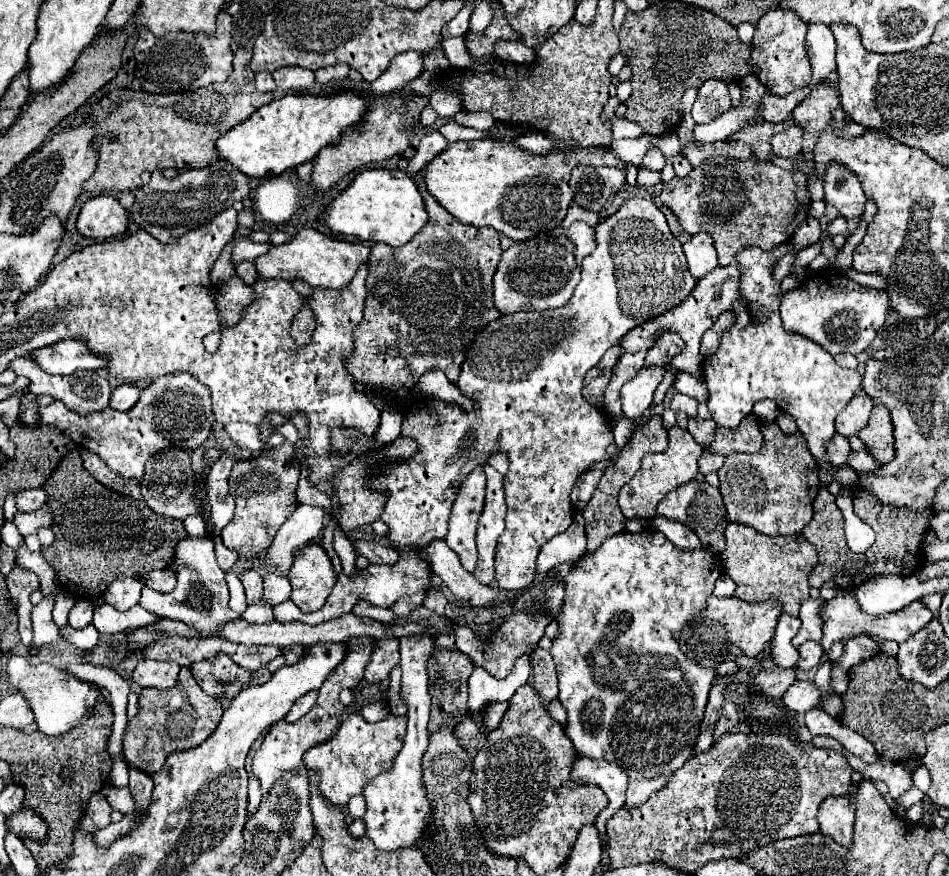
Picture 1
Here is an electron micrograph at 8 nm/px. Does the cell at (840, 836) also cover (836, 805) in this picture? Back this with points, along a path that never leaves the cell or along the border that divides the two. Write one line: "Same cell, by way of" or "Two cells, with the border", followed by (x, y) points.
Same cell, by way of (838, 835)

